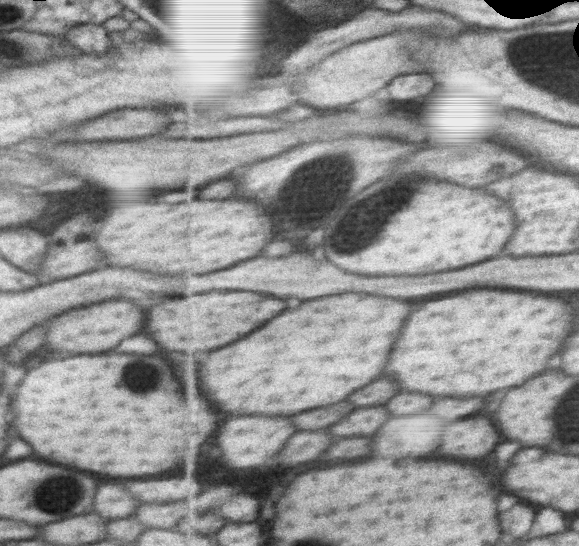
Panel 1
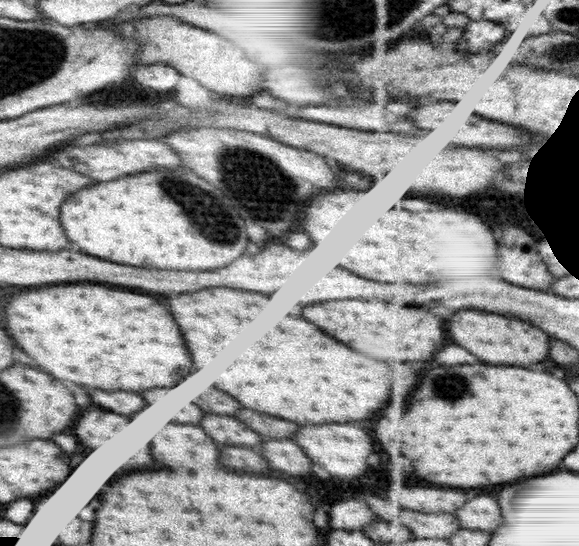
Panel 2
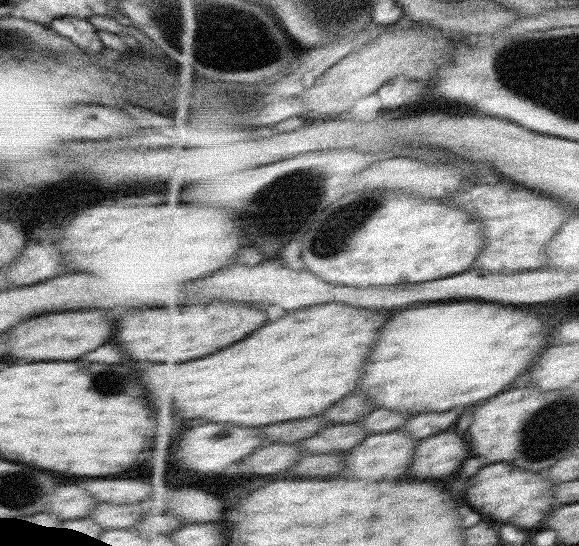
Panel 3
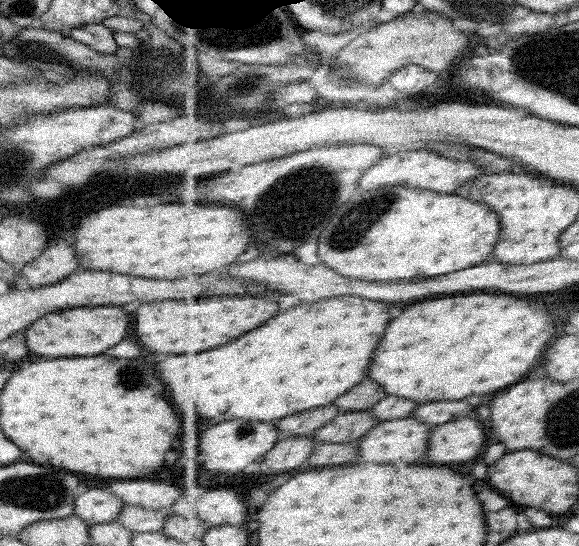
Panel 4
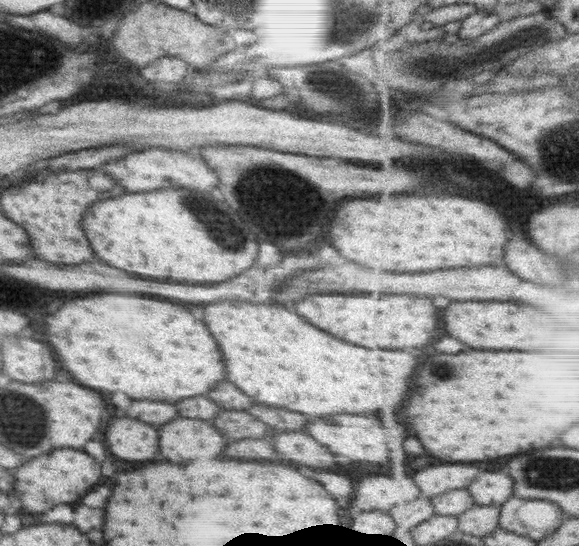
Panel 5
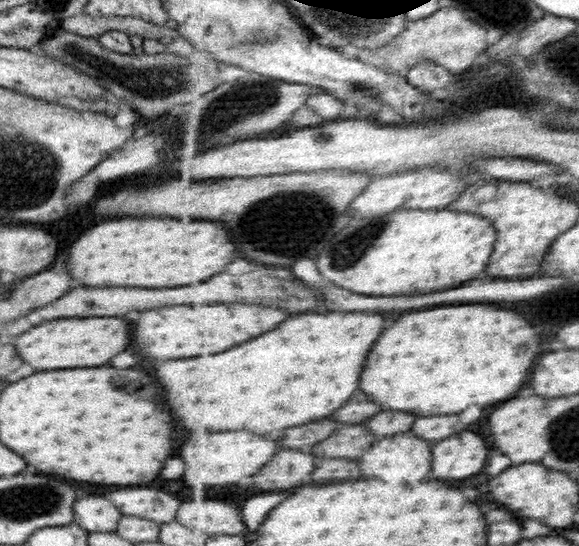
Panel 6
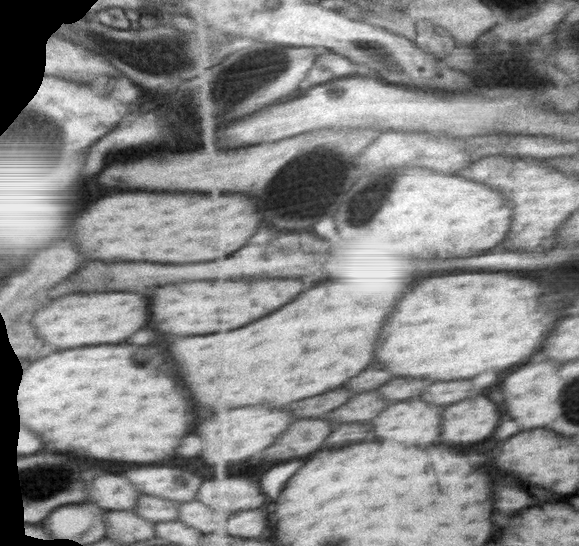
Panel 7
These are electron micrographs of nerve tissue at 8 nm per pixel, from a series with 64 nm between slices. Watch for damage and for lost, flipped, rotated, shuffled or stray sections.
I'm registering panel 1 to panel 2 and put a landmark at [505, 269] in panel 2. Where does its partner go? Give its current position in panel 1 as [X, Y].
[81, 262]

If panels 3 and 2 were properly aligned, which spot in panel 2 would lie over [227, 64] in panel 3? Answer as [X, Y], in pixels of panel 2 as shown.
[340, 33]

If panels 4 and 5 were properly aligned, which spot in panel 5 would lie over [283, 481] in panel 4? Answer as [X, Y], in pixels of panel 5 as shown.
[300, 471]

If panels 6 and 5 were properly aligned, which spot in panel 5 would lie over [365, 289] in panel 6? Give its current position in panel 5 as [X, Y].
[219, 278]

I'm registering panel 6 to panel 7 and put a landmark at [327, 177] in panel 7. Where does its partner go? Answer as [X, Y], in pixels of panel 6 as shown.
[306, 224]

